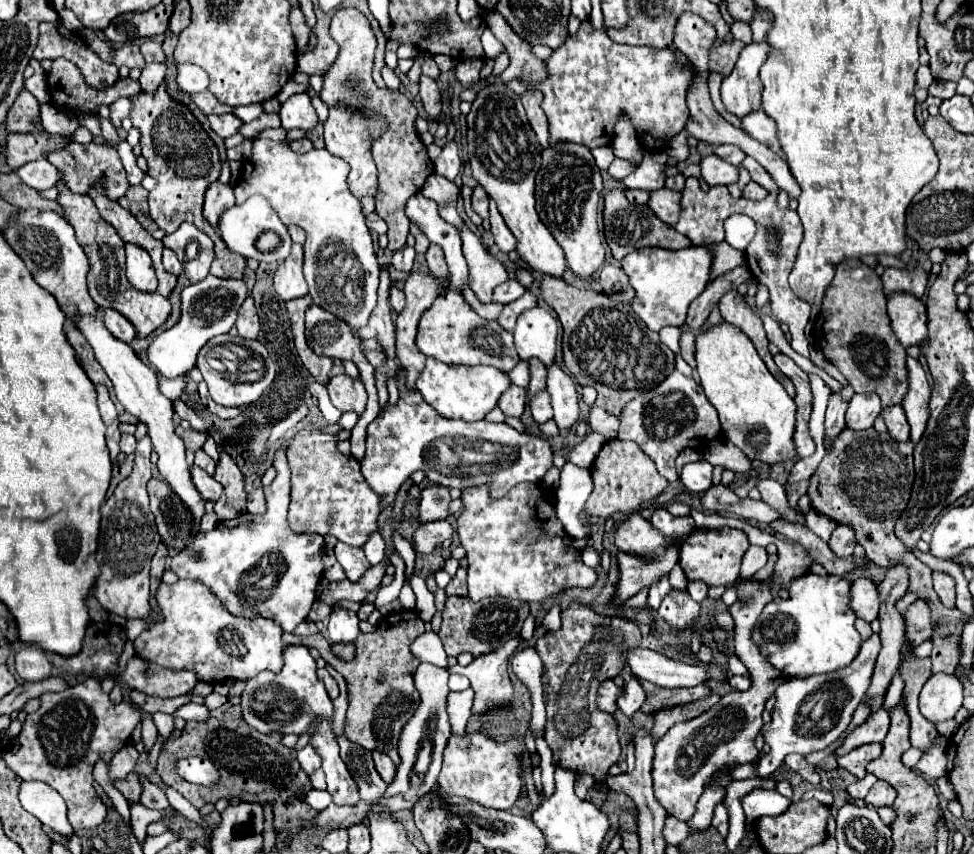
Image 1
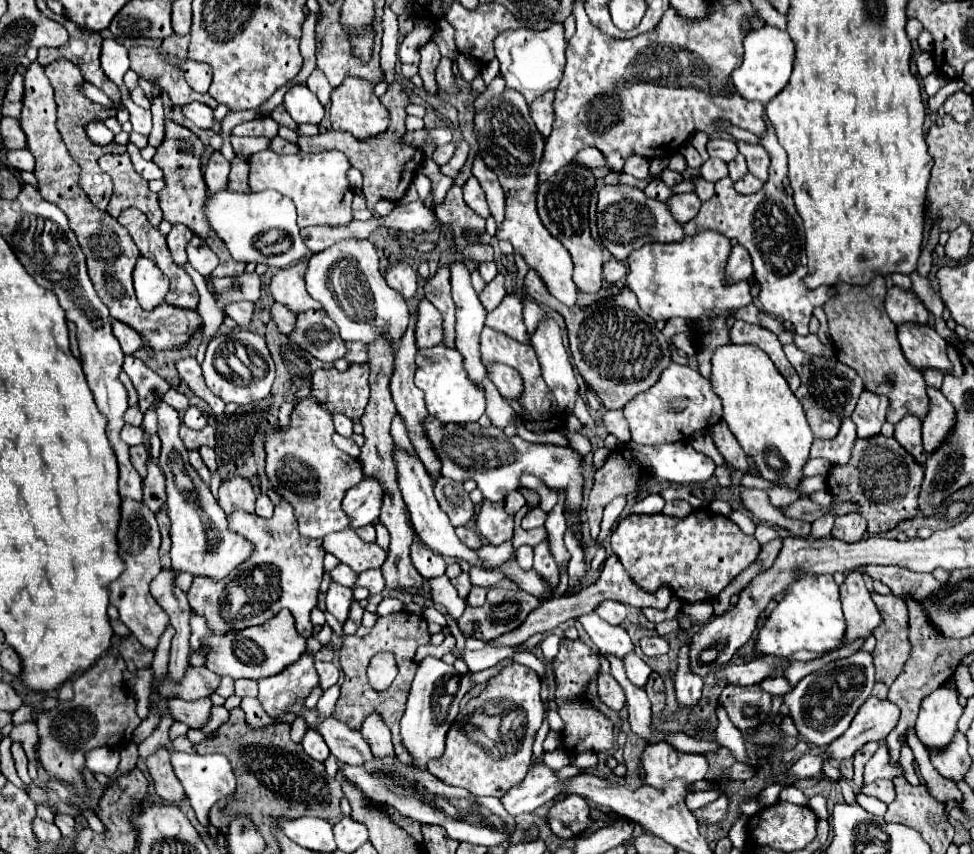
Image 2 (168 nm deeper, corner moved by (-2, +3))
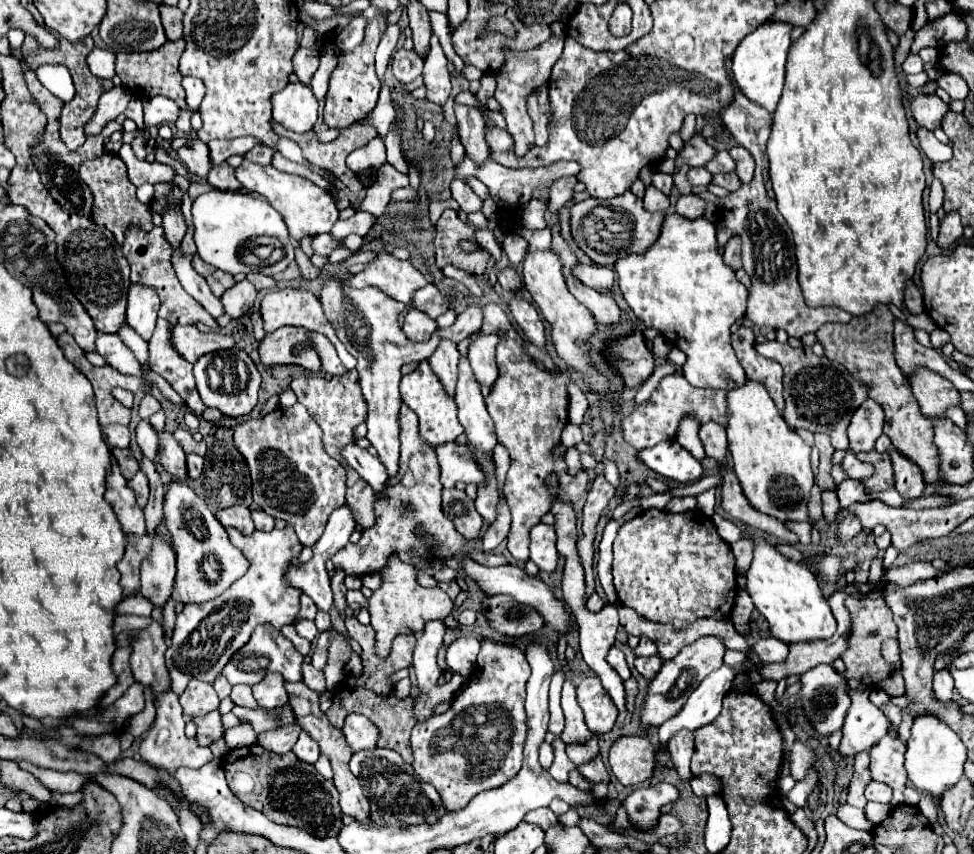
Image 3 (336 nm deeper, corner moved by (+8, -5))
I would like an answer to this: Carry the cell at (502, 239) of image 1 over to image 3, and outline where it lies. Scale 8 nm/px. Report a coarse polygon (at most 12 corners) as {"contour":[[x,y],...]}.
{"contour":[[454,105],[460,143],[474,163],[488,161],[484,117]]}

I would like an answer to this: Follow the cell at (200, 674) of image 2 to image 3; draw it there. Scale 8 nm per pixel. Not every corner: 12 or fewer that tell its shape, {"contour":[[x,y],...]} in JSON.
{"contour":[[194,679],[180,695],[186,717],[214,711],[220,699],[210,683]]}

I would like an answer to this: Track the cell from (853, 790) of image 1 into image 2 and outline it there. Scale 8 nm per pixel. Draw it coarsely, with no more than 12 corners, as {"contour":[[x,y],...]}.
{"contour":[[886,741],[866,763],[864,783],[904,775],[900,761],[890,765]]}

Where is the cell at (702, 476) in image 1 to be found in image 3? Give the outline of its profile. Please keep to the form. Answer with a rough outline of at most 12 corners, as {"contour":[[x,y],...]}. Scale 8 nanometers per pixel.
{"contour":[[676,441],[636,455],[648,469],[678,483],[702,477],[702,465]]}

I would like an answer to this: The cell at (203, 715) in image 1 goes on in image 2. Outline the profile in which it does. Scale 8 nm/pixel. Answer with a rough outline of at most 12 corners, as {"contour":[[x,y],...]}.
{"contour":[[212,707],[212,717],[204,733],[216,731],[228,721],[226,707]]}

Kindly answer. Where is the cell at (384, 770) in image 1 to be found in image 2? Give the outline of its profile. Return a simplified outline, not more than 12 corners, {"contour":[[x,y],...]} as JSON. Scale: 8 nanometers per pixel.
{"contour":[[370,713],[358,731],[376,757],[394,757],[390,729]]}

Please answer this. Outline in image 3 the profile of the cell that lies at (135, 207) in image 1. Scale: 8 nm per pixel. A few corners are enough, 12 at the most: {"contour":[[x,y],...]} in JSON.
{"contour":[[114,153],[80,165],[94,193],[92,221],[122,245],[128,223],[152,231]]}

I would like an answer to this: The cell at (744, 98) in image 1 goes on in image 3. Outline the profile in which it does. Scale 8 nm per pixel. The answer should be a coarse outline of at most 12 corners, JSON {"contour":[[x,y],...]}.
{"contour":[[764,23],[732,57],[738,89],[774,113],[790,23]]}

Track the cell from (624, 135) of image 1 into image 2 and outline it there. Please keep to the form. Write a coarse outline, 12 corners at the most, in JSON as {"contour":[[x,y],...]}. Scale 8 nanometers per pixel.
{"contour":[[640,155],[626,161],[624,173],[648,177],[648,161]]}

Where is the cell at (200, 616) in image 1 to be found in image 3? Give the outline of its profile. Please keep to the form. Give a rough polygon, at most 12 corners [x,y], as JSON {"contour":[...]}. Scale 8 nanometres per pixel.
{"contour":[[272,625],[254,629],[222,675],[250,687],[270,671],[300,681],[304,655]]}

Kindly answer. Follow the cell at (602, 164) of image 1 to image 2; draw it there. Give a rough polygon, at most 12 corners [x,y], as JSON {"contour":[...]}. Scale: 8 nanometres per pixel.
{"contour":[[588,147],[576,153],[570,163],[586,169],[604,167],[606,161],[598,149]]}

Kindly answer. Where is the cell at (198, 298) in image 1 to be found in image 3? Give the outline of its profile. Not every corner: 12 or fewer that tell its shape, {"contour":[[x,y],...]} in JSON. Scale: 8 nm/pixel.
{"contour":[[246,279],[222,295],[234,319],[252,309],[256,287]]}

